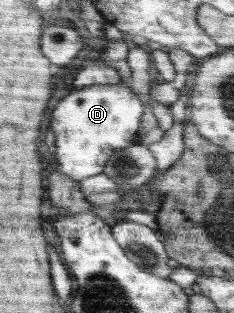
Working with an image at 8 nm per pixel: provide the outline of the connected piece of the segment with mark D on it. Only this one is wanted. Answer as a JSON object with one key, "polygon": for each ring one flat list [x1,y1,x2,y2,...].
{"polygon":[[90,85,73,89,50,112,49,131,55,138,55,161,59,171,77,180,103,172,106,161,118,149,138,143,137,132,144,103,129,85]]}

